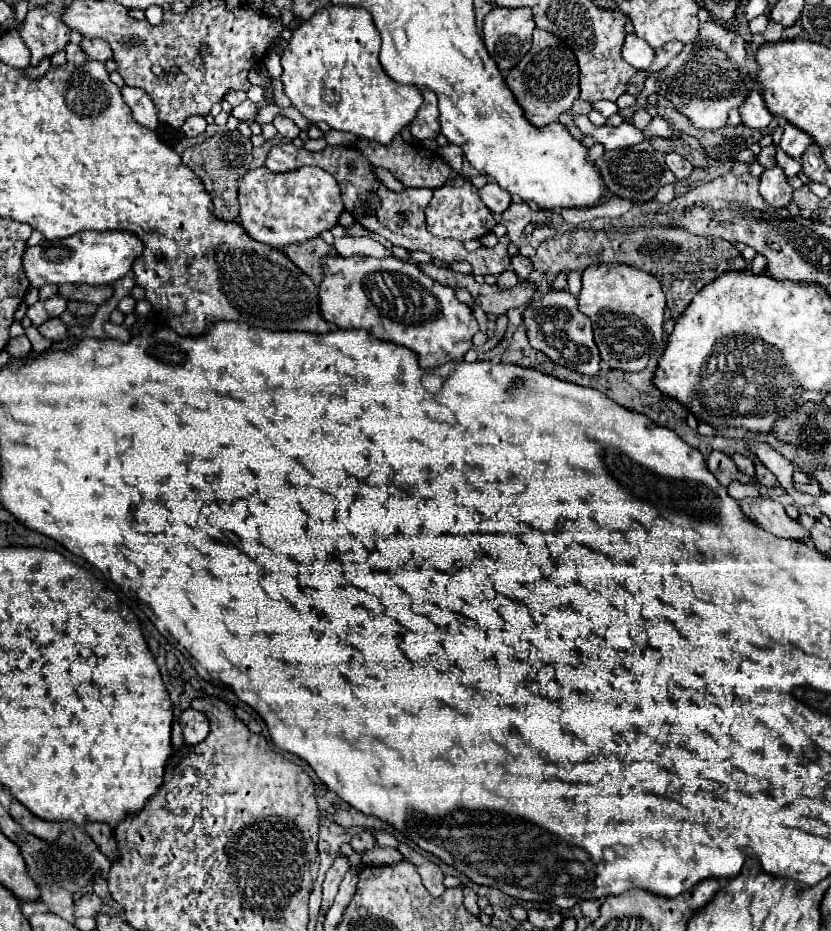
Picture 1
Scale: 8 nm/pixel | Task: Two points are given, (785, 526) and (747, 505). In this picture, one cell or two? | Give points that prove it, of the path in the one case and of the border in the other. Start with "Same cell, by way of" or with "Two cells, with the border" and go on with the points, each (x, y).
Same cell, by way of (765, 521)

